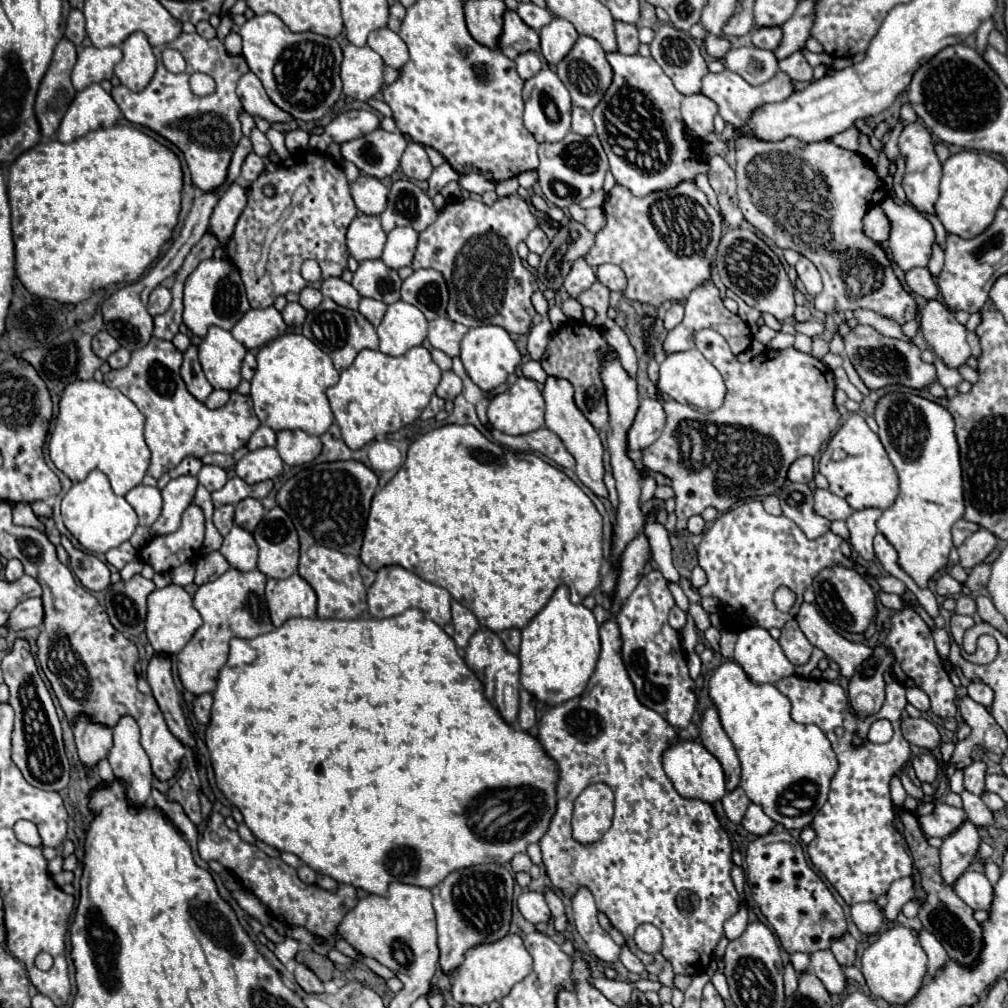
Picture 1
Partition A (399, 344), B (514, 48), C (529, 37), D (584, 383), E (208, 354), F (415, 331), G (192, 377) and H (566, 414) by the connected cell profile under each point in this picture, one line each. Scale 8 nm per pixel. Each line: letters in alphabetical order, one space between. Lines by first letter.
A F
B C
D
E
G
H

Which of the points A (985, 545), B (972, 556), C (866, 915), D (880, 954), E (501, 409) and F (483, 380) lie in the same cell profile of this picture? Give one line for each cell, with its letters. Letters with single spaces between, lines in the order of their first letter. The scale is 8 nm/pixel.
A B
C
D
E
F

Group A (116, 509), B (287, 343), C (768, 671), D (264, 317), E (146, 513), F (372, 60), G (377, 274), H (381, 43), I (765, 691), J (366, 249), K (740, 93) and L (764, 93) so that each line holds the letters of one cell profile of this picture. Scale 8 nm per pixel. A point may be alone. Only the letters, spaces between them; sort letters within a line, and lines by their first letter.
A
B
C
D
E
F
G
H
I
J
K L

